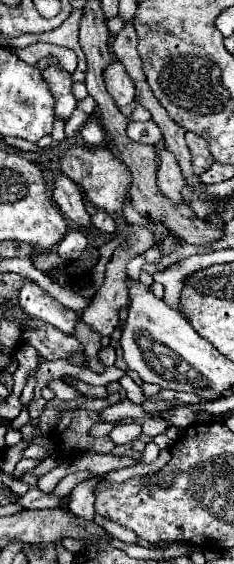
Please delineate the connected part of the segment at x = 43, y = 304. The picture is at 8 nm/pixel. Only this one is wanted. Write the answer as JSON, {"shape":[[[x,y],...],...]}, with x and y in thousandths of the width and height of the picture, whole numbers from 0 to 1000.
{"shape":[[[107,500],[81,518],[90,546],[150,564],[175,564],[235,582],[252,582],[278,592],[321,592],[329,574],[346,567],[346,557],[321,550],[278,546],[235,528],[218,528],[201,518],[184,518],[150,500]]]}

